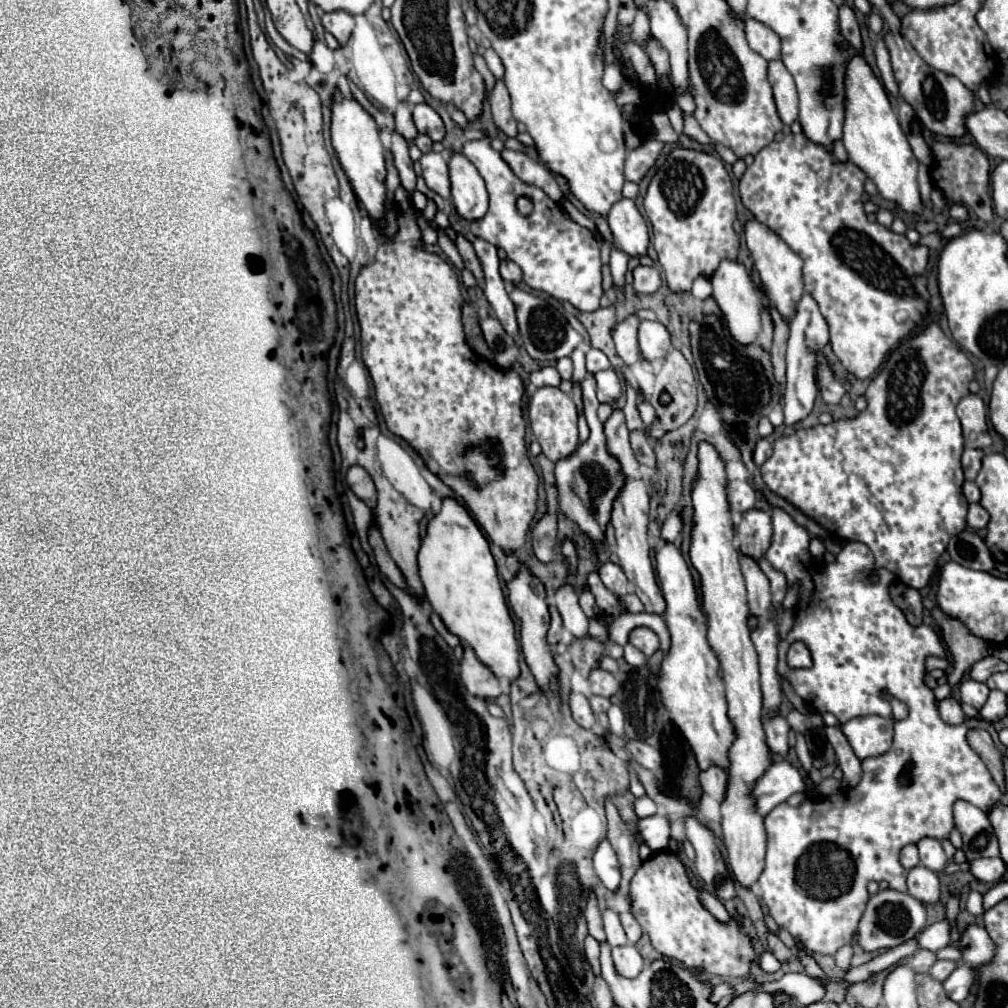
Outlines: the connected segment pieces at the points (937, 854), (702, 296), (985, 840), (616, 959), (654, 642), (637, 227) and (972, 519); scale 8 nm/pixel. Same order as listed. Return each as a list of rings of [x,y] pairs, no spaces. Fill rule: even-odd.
[[[923,837],[923,839],[917,843],[917,847],[919,847],[921,865],[925,865],[925,867],[931,869],[931,871],[941,871],[941,869],[945,869],[947,857],[945,857],[945,851],[943,851],[939,839]]]
[[[697,277],[691,289],[693,297],[697,297],[699,301],[705,301],[707,297],[711,297],[711,281],[707,277]]]
[[[957,801],[953,805],[955,827],[963,837],[963,851],[967,859],[979,857],[999,857],[999,845],[989,817],[975,805],[967,801]]]
[[[633,945],[613,947],[613,963],[615,963],[617,973],[627,979],[637,977],[643,969],[643,957]]]
[[[637,627],[637,629],[633,629],[631,635],[629,635],[629,643],[635,645],[637,649],[641,649],[647,657],[651,657],[651,655],[659,649],[659,639],[657,639],[657,635],[655,635],[651,629],[647,629],[647,627]]]
[[[633,199],[617,201],[611,207],[607,221],[621,251],[625,251],[631,257],[647,253],[647,245],[649,245],[647,223],[641,217],[639,209],[635,207]]]
[[[971,503],[969,505],[969,515],[967,515],[967,525],[971,529],[983,529],[989,521],[989,513],[979,505],[979,503]]]

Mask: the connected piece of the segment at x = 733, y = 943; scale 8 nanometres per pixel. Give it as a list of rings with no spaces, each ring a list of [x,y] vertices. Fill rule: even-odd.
[[[661,851],[643,861],[629,885],[629,907],[641,929],[649,935],[653,947],[663,957],[681,961],[689,969],[701,969],[713,975],[749,975],[751,961],[755,959],[749,937],[739,931],[737,921],[723,925],[703,909],[697,891],[685,875],[683,863],[673,853]]]

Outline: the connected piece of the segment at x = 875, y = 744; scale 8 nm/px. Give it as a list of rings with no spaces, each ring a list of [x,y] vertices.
[[[857,717],[841,729],[859,759],[883,755],[893,743],[893,719],[887,717]]]

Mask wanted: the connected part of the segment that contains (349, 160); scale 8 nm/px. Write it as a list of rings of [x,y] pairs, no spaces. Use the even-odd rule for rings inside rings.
[[[337,99],[333,103],[331,139],[333,139],[333,149],[339,157],[341,169],[345,171],[357,201],[363,205],[363,209],[367,211],[373,225],[377,229],[383,229],[385,199],[387,199],[387,187],[385,187],[387,169],[385,169],[385,149],[379,139],[379,129],[375,125],[375,121],[355,99]]]

